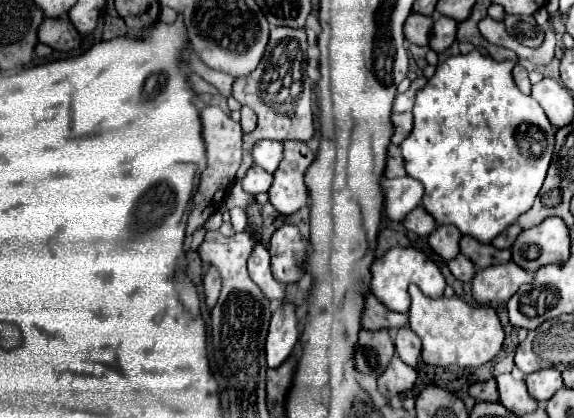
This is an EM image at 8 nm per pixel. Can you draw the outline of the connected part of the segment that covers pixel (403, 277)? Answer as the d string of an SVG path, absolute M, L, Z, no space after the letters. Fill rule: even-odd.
M395 247L395 249L387 251L383 259L377 259L371 265L371 273L373 273L373 279L371 279L373 295L377 299L381 299L381 303L385 307L389 307L391 311L397 311L397 313L405 313L409 310L410 296L408 287L411 283L415 283L431 299L441 297L443 289L445 289L445 277L441 275L439 267L431 259L427 259L421 251L415 251L411 247L407 247L407 249Z

